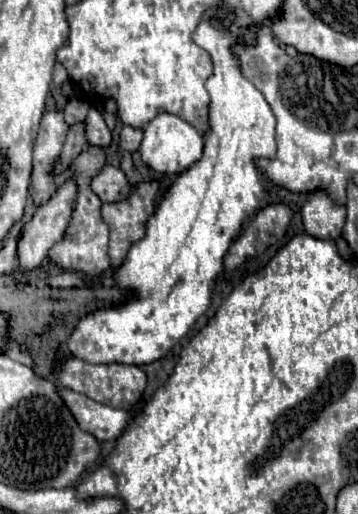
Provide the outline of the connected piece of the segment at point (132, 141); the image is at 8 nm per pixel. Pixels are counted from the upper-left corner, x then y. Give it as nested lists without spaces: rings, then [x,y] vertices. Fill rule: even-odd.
[[[124,126],[120,132],[120,146],[128,152],[136,152],[140,148],[142,142],[142,130],[140,128],[132,128],[132,126]]]

